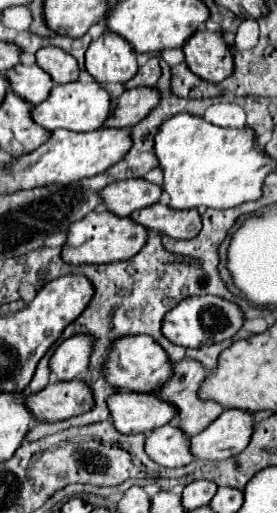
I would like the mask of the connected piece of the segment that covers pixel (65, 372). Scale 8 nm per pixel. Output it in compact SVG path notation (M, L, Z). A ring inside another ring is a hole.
M80 334L64 340L50 358L54 380L74 380L82 376L90 366L90 356L92 356L92 336Z

